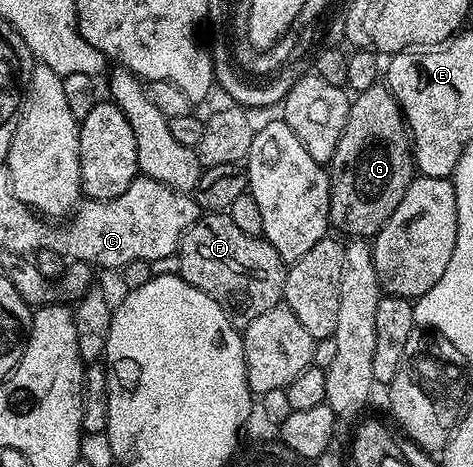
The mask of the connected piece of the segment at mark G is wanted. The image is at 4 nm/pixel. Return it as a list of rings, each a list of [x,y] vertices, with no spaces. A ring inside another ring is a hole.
[[[375,85],[357,92],[351,98],[348,121],[344,133],[340,133],[340,145],[332,153],[328,164],[330,177],[330,226],[336,232],[343,231],[346,237],[369,240],[392,217],[396,205],[408,193],[408,185],[415,179],[414,148],[410,145],[410,132],[406,130],[406,119],[402,115],[396,97],[385,85]]]

